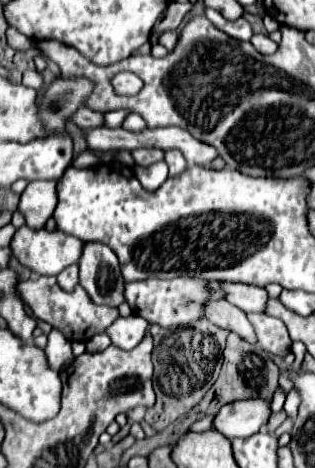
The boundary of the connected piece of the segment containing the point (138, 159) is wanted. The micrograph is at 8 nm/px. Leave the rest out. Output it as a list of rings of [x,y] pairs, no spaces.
[[[137,149],[131,153],[135,163],[141,165],[141,167],[149,167],[157,161],[163,161],[163,151],[161,149]]]

